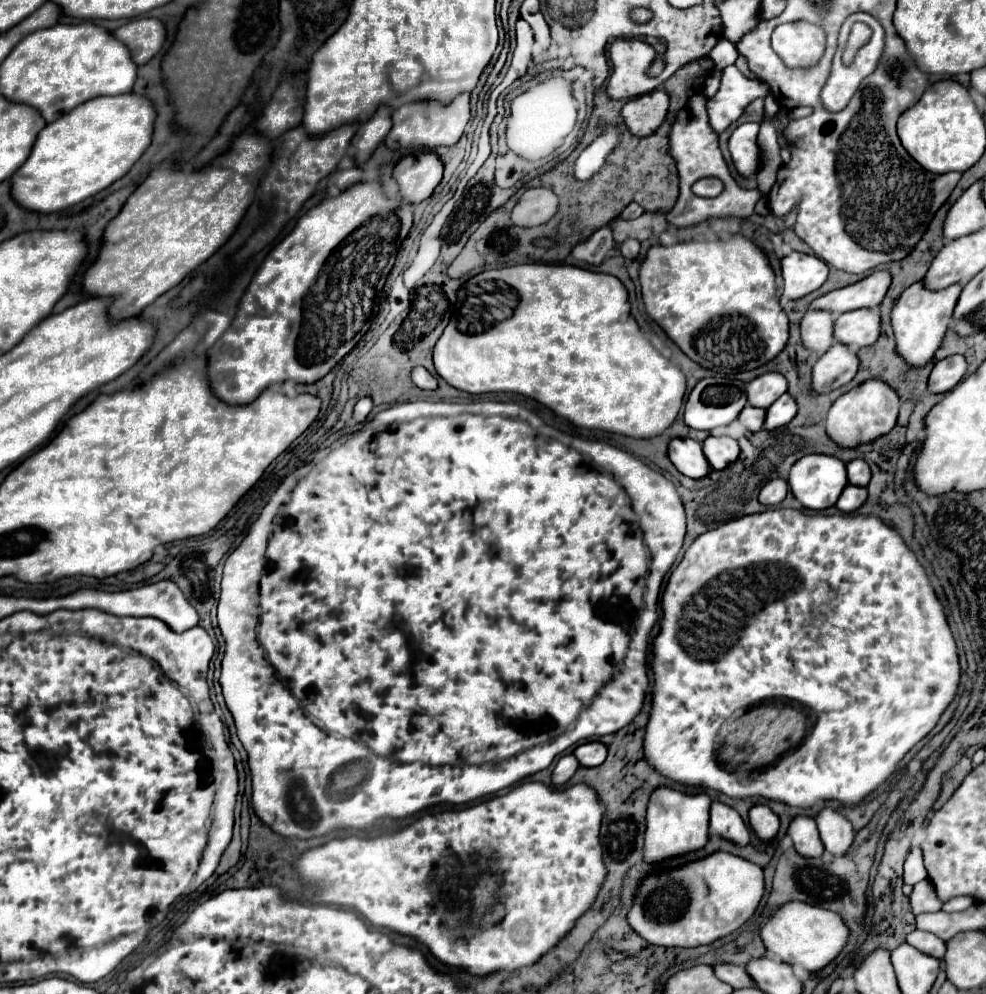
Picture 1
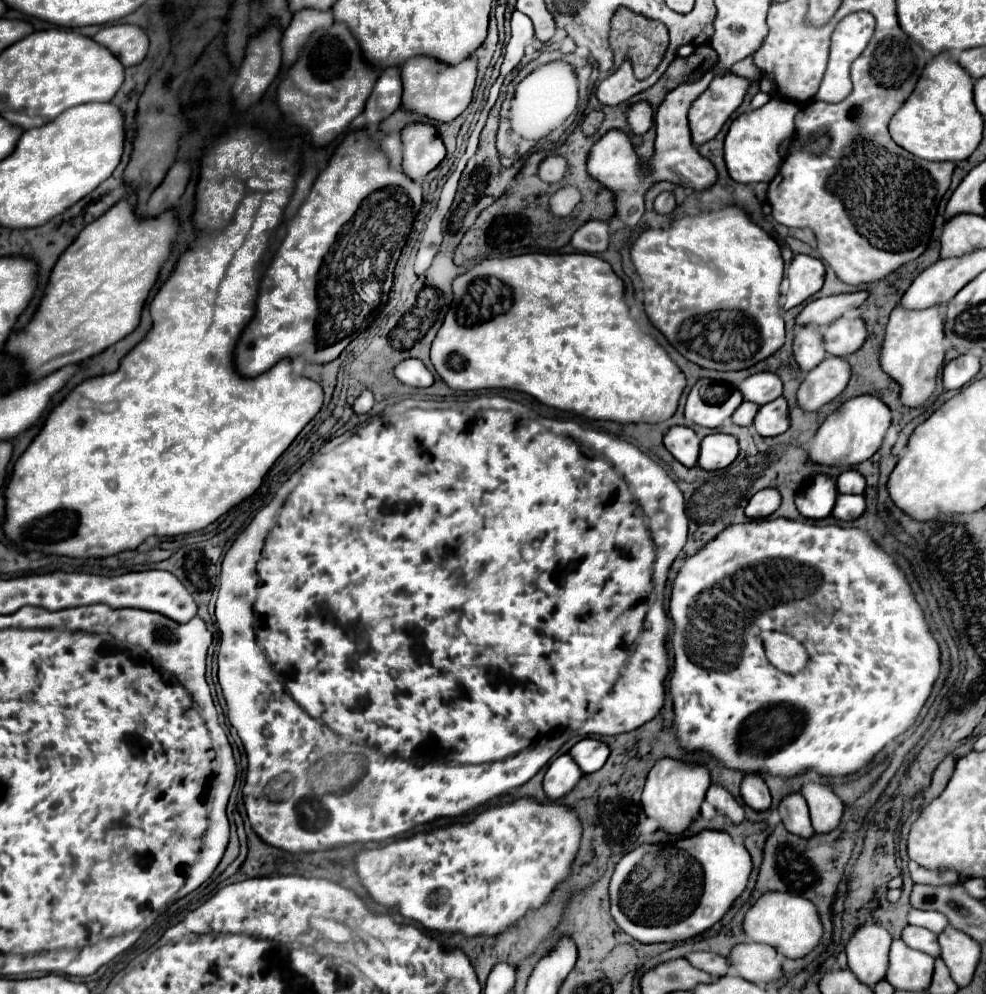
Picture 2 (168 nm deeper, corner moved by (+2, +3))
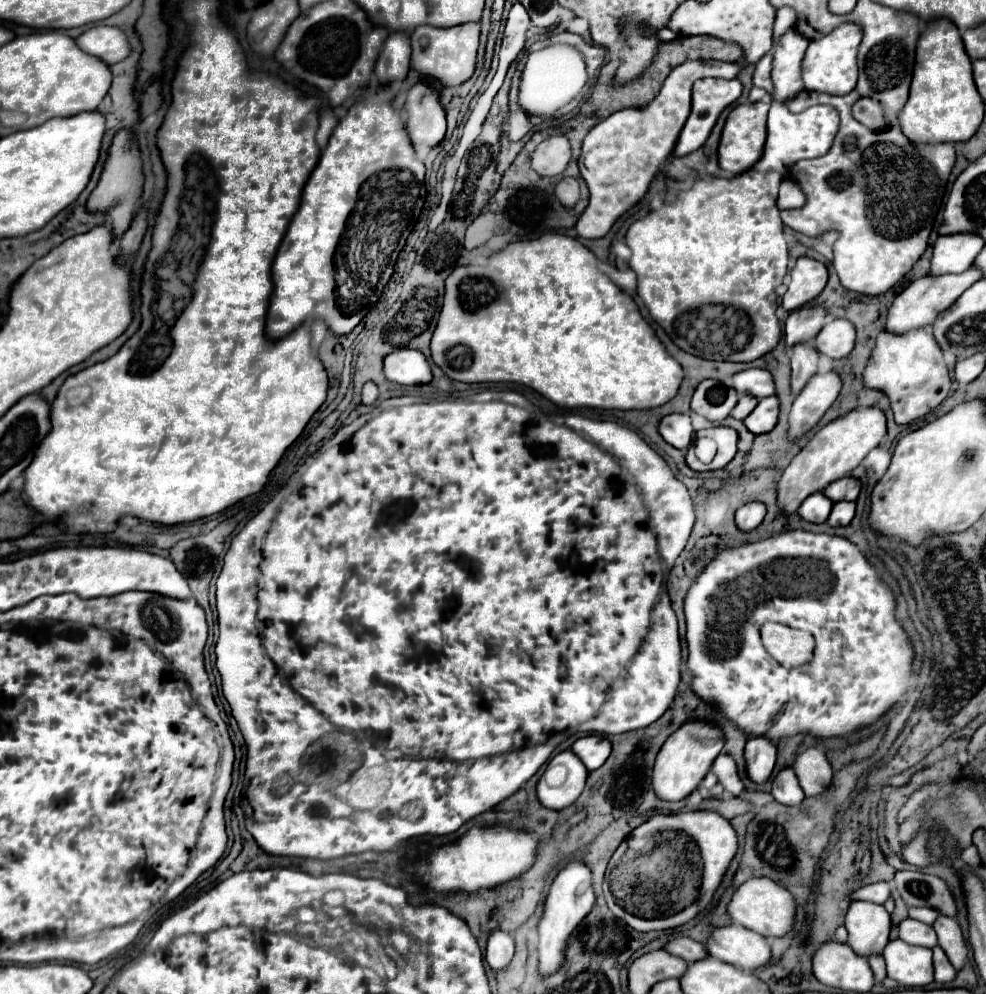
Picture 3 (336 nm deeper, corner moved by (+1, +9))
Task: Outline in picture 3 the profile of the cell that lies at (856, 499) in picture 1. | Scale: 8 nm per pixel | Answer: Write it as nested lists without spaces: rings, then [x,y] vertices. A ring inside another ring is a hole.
[[[836,502],[830,512],[828,524],[830,526],[848,526],[852,522],[854,514],[856,514],[856,502]]]

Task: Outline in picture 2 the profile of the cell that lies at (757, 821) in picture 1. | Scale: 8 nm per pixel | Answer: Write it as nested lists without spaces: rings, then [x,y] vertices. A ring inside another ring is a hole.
[[[749,772],[747,776],[743,776],[741,796],[755,810],[767,810],[771,806],[769,788],[759,772]]]

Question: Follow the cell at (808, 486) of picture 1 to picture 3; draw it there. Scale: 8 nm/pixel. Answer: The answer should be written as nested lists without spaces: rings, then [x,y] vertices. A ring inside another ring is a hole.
[[[816,492],[816,494],[810,494],[798,508],[798,514],[808,520],[808,522],[826,522],[828,516],[830,516],[830,510],[832,510],[832,502],[830,498],[826,498],[826,494],[822,492]]]

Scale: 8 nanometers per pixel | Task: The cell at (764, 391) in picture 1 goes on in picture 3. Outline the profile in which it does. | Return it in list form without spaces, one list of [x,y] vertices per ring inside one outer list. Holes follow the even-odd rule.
[[[744,370],[732,376],[732,386],[738,394],[750,394],[756,398],[766,398],[768,394],[776,394],[776,386],[772,382],[772,374],[768,370]]]

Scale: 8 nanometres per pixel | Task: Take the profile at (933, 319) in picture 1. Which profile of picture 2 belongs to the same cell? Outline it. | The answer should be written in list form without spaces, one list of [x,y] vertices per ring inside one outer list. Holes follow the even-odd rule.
[[[895,308],[889,316],[885,340],[881,346],[881,370],[901,386],[901,404],[907,408],[923,406],[937,388],[937,374],[945,360],[945,336],[943,336],[943,312],[945,308],[927,308],[923,312],[907,312]]]

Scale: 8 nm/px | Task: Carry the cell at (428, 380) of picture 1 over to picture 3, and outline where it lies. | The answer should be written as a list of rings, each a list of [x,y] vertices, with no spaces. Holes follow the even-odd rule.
[[[396,350],[384,360],[384,374],[388,380],[414,386],[428,384],[432,380],[432,370],[428,360],[420,350]]]

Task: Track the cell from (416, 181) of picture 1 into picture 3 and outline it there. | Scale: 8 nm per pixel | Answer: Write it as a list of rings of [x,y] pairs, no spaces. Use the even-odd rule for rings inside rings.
[[[424,82],[412,86],[410,92],[408,92],[408,100],[404,104],[404,110],[406,110],[406,130],[408,130],[408,136],[410,136],[414,148],[418,148],[420,144],[424,144],[426,148],[434,148],[444,140],[446,116],[444,116],[444,110],[438,102],[438,94],[436,94],[434,88],[430,88]]]

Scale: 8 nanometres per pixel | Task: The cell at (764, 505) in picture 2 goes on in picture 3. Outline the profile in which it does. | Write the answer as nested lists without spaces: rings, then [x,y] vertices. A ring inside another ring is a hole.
[[[748,502],[736,512],[736,524],[740,530],[752,530],[756,528],[766,516],[764,502]]]

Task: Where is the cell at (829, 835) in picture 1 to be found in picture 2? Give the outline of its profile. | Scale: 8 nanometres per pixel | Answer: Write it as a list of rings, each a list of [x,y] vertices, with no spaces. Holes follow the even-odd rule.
[[[807,780],[801,786],[801,794],[809,804],[811,824],[815,832],[831,832],[831,828],[839,826],[843,814],[843,802],[829,786]]]

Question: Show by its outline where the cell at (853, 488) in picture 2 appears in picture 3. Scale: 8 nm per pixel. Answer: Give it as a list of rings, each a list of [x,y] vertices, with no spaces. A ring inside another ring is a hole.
[[[854,476],[848,478],[838,478],[836,482],[832,482],[832,486],[828,486],[824,490],[824,494],[832,500],[832,502],[840,502],[840,500],[856,500],[860,494],[862,482]]]

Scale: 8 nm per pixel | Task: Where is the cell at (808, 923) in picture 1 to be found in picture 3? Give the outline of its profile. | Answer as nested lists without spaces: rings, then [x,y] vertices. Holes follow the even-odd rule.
[[[752,878],[736,890],[736,894],[732,896],[732,902],[728,904],[728,914],[734,924],[754,930],[764,938],[782,938],[794,928],[796,902],[788,890],[784,890],[770,878]]]

